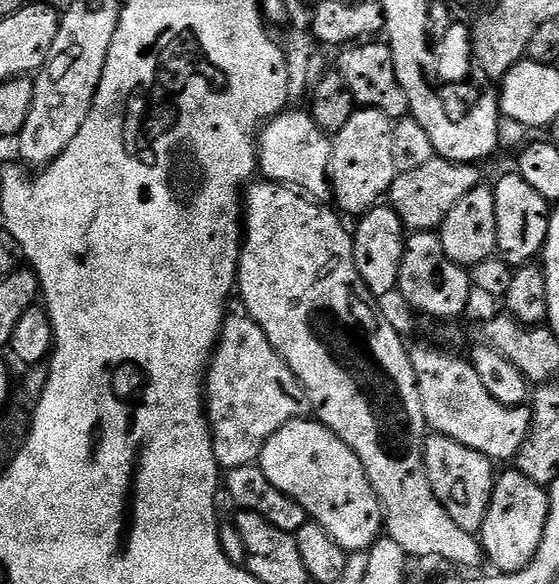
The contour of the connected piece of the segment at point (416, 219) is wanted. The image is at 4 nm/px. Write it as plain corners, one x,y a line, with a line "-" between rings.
435,156
430,163
426,163
426,167
397,175
386,197
398,219
402,219
405,230
436,231
446,215
450,215
450,207
454,207
454,203
458,203
466,191
481,185
480,169
481,166
476,163
457,165
454,161

